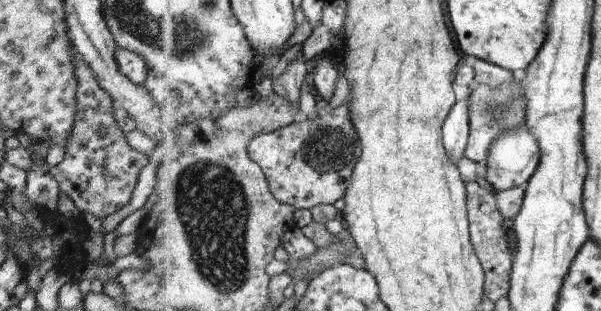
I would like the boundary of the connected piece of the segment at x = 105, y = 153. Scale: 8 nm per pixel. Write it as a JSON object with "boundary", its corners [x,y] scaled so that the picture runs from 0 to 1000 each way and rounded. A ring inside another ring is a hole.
{"boundary":[[[121,164],[126,248],[126,360],[118,434],[106,469],[100,524],[80,543],[93,605],[121,646],[135,685],[151,685],[166,711],[215,653],[218,617],[241,595],[245,553],[253,534],[255,492],[246,466],[218,479],[208,431],[188,386],[186,318],[161,267],[148,212]]]}

